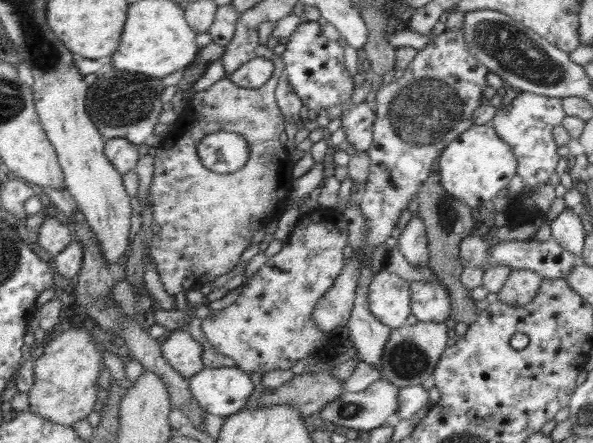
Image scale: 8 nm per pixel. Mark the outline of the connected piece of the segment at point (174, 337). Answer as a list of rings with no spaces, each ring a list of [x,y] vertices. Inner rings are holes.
[[[185,329],[169,333],[162,340],[161,348],[164,359],[186,378],[198,374],[204,368],[204,347],[192,339]]]

